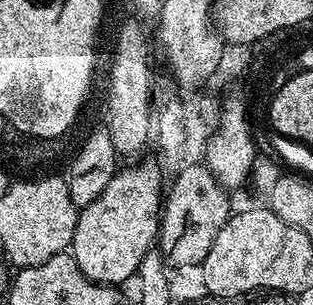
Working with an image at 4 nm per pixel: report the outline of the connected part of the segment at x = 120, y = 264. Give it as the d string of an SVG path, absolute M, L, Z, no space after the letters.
M135 161L115 172L105 193L79 211L69 253L81 265L81 273L95 283L123 285L142 265L147 251L156 246L159 220L165 202L165 181L155 163Z

